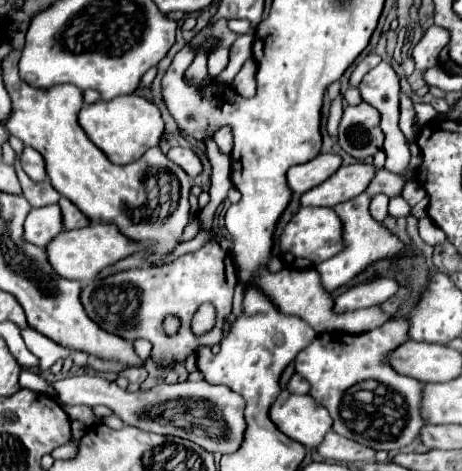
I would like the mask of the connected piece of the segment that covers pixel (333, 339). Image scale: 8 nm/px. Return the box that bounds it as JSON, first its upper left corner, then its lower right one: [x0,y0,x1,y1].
[295,320,425,450]

